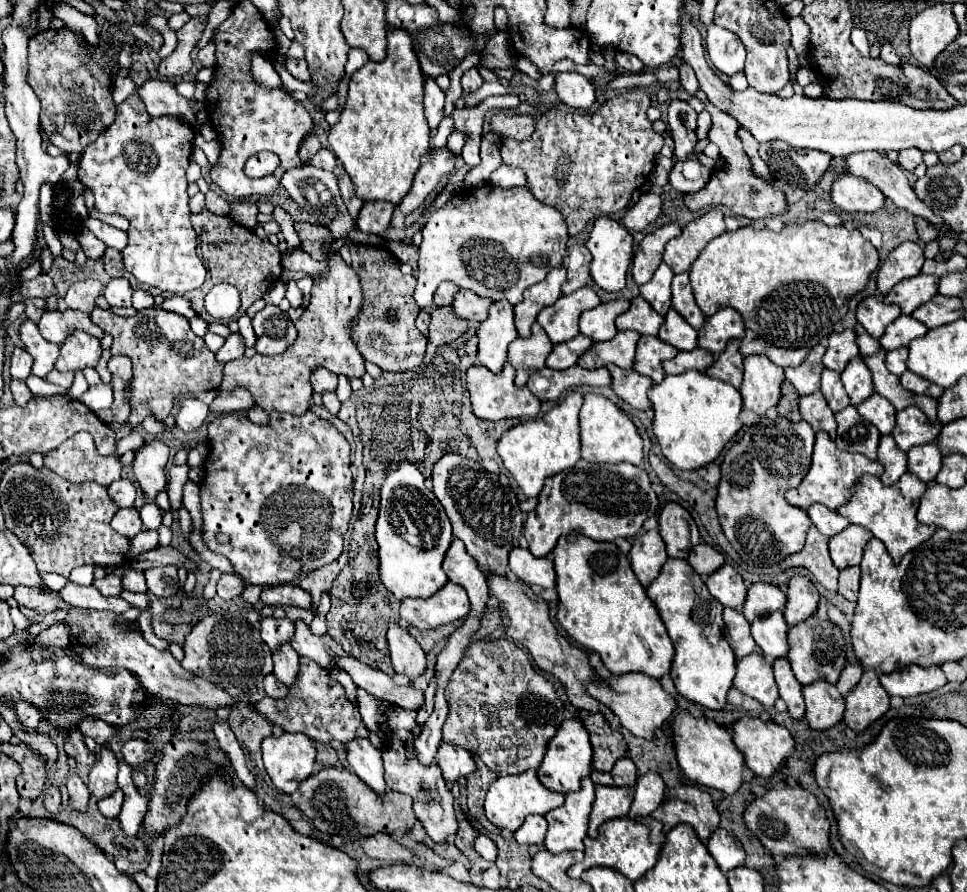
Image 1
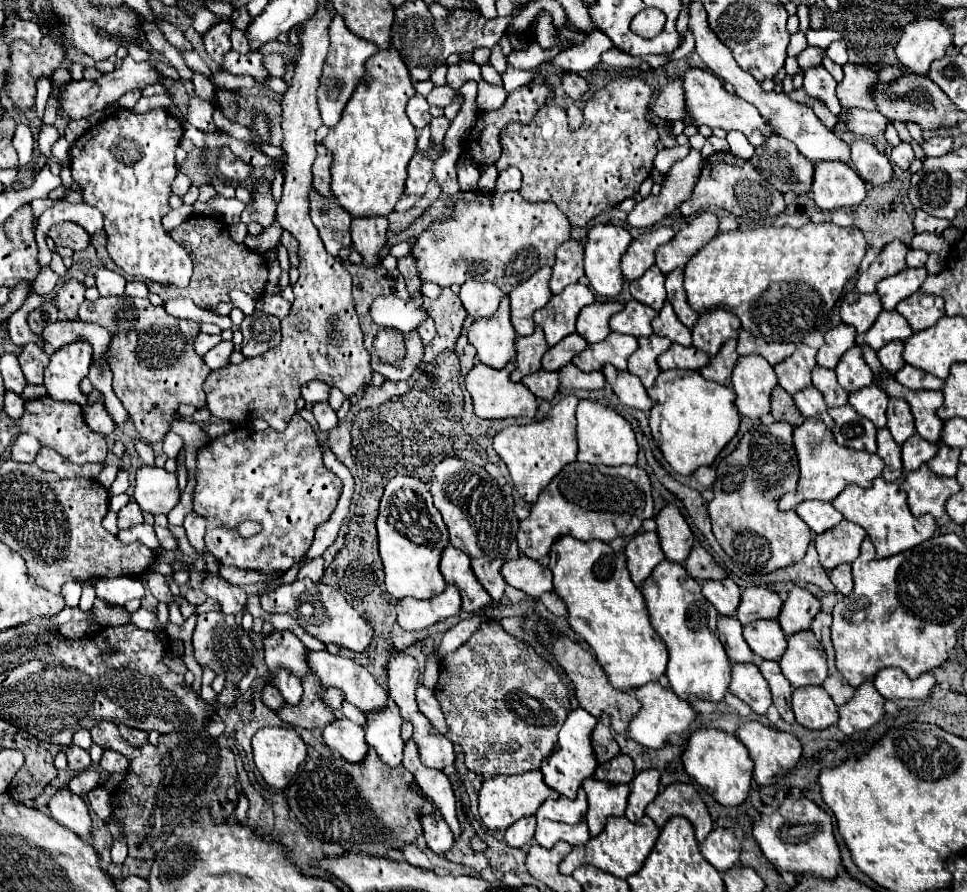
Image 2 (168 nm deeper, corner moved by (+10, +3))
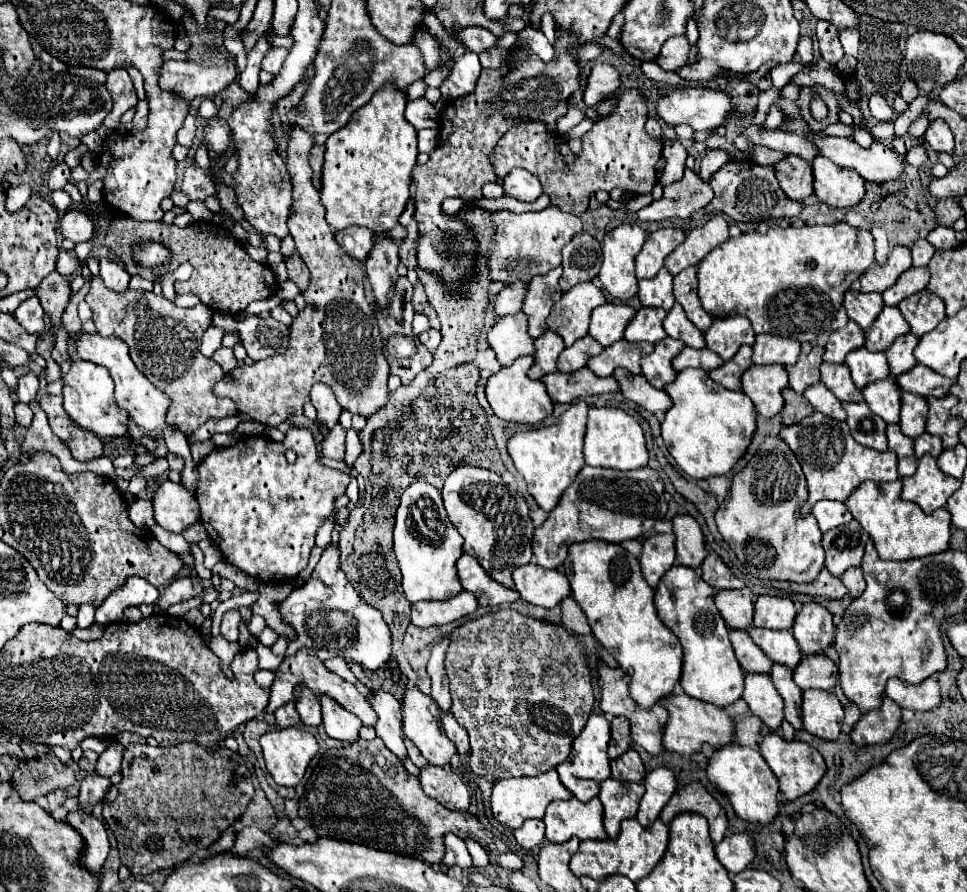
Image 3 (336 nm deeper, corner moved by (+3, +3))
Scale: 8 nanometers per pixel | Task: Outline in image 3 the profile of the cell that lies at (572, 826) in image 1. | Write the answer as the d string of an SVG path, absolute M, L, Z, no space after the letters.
M593 797L587 803L579 799L569 801L553 801L545 811L545 837L551 843L565 843L571 837L579 837L579 841L607 839L603 827L603 807L599 797Z

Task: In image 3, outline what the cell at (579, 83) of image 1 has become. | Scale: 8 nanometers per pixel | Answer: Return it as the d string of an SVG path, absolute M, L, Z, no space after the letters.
M599 63L591 69L587 77L587 87L583 89L583 101L587 107L597 107L603 99L609 99L619 89L619 73L613 65Z

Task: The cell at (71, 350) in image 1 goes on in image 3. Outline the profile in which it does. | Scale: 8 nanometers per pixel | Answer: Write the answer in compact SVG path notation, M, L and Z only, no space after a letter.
M73 361L69 373L63 375L63 399L67 415L83 429L93 431L99 437L119 437L127 433L129 415L121 411L113 401L113 379L105 367L89 361Z

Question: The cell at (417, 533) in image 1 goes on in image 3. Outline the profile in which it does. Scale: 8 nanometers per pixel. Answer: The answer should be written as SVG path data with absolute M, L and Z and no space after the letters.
M413 481L401 495L393 531L393 553L399 559L407 601L445 601L463 589L455 569L457 559L463 555L461 545L463 537L445 513L441 491L427 481Z

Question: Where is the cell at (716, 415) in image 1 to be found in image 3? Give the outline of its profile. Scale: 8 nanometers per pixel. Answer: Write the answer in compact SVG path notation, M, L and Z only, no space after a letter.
M703 369L679 371L675 381L665 385L673 407L661 423L661 437L675 463L693 479L725 475L745 453L755 433L755 411L743 391L729 391L709 379Z

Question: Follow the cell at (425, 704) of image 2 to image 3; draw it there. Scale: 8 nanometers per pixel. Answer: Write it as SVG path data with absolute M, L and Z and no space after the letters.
M441 711L441 723L445 727L447 737L455 743L457 753L459 755L467 755L469 753L469 739L467 739L467 731L453 719L453 715L449 711Z

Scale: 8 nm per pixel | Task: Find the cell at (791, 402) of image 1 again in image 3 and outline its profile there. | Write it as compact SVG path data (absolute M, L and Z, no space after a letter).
M787 387L783 391L783 399L785 399L785 407L781 411L783 425L793 425L793 423L799 423L801 419L813 415L813 407L809 405L809 401L803 395L797 395L793 389Z

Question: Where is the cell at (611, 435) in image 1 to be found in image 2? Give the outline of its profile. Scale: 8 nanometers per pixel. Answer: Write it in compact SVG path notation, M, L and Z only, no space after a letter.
M580 401L576 409L578 419L578 461L598 465L636 465L638 445L630 423L614 409L608 409L596 401Z

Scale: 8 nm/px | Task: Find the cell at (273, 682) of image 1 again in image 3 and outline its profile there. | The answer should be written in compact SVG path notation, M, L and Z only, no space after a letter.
M295 701L285 703L281 709L275 711L275 721L279 727L291 727L299 723L299 713L295 711Z

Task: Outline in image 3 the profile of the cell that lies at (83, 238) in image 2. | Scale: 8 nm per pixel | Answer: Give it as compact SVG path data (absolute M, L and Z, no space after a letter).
M71 209L59 219L61 235L75 245L89 241L93 237L93 229L95 227L93 227L93 221L89 219L89 215L79 209Z

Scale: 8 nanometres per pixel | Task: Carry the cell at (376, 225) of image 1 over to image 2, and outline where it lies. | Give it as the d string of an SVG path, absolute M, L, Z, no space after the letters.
M352 219L354 249L362 255L362 265L374 269L380 265L380 249L386 243L388 219Z

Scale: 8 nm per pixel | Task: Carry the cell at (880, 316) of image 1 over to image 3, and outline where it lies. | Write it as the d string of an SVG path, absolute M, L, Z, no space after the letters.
M847 291L843 299L843 307L847 309L849 319L861 325L865 331L877 319L881 309L885 307L881 293L861 293L861 291Z

